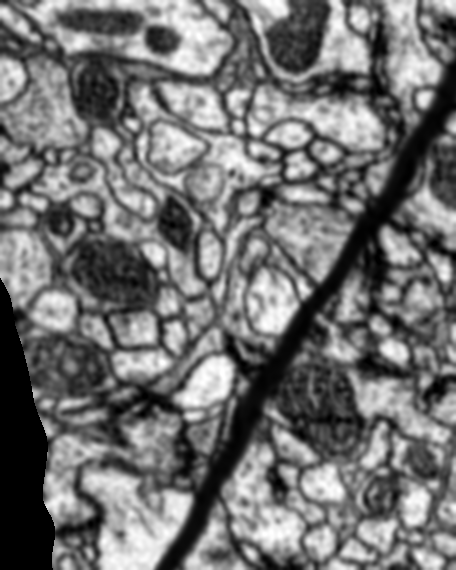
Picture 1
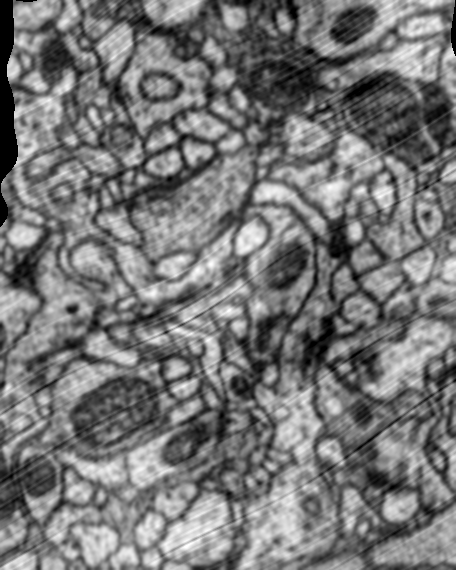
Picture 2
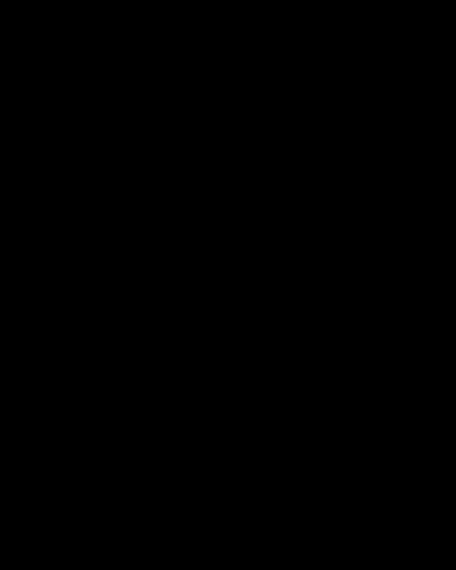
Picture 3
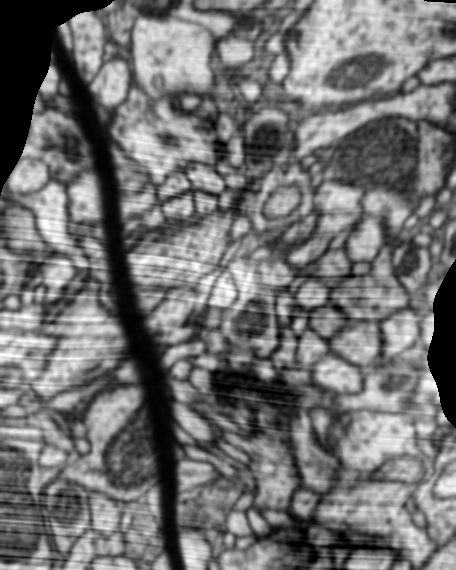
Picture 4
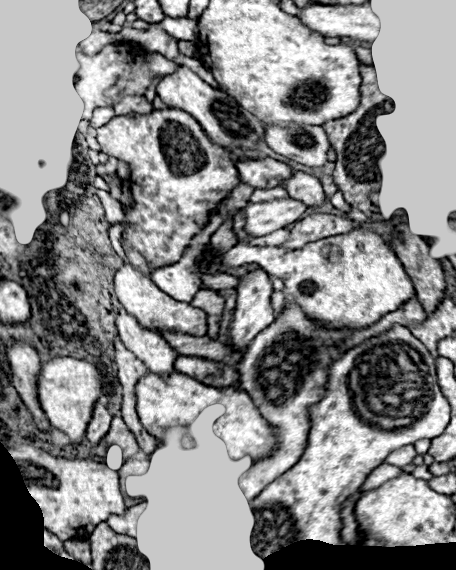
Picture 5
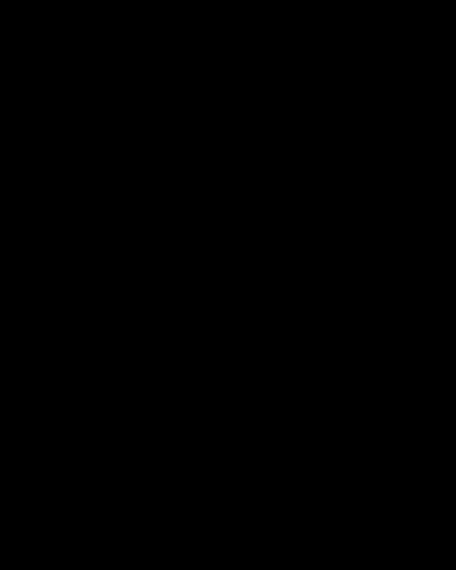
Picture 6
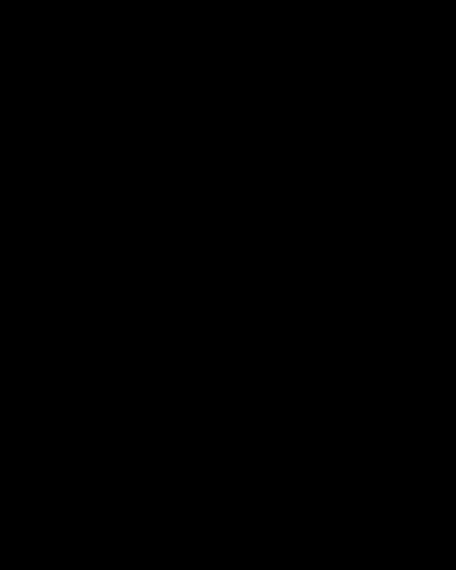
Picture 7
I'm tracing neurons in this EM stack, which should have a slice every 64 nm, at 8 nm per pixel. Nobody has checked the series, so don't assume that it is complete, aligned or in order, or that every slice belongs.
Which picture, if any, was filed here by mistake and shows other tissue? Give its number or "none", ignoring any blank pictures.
5

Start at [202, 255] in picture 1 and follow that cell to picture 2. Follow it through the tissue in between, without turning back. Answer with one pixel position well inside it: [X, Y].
[251, 237]

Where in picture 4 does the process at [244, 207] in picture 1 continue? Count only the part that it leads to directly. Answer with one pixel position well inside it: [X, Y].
[239, 228]

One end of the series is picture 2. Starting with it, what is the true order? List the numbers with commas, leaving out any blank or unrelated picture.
2, 4, 1

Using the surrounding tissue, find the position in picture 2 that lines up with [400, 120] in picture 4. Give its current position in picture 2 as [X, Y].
[394, 73]

